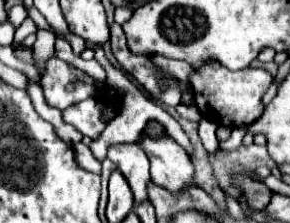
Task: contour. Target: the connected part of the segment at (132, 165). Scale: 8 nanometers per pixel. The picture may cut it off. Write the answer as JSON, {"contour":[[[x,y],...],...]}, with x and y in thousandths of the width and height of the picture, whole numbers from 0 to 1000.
{"contour":[[[417,641],[417,650],[390,650],[369,704],[403,740],[403,758],[438,803],[466,874],[466,919],[507,901],[514,892],[507,830],[521,821],[521,785],[514,785],[514,713],[500,677],[466,641]]]}

